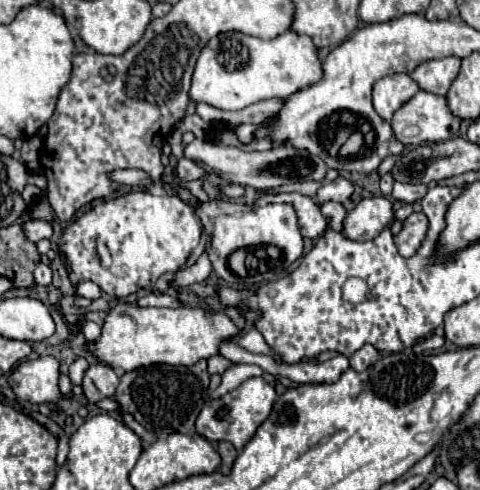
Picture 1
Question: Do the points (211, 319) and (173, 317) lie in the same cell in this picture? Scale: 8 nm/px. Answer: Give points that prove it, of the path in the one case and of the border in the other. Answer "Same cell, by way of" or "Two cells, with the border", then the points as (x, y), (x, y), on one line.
Same cell, by way of (184, 312)

